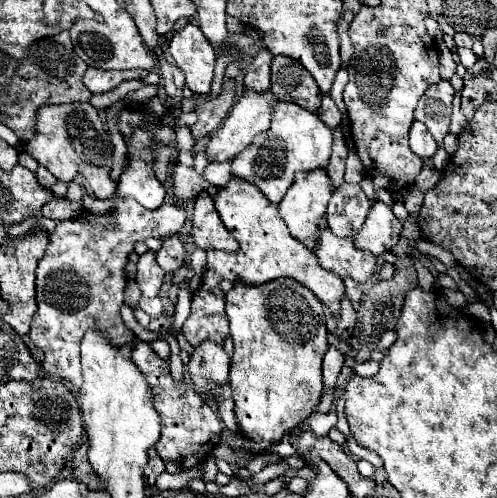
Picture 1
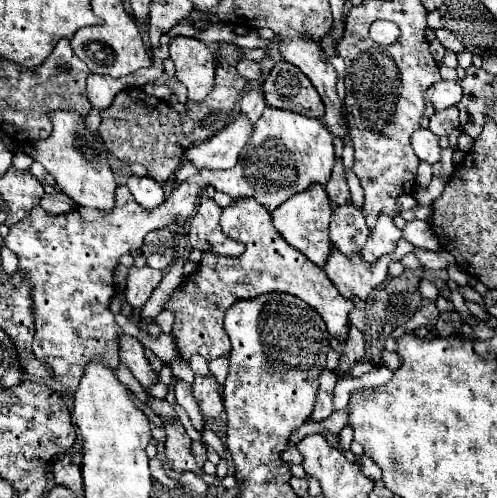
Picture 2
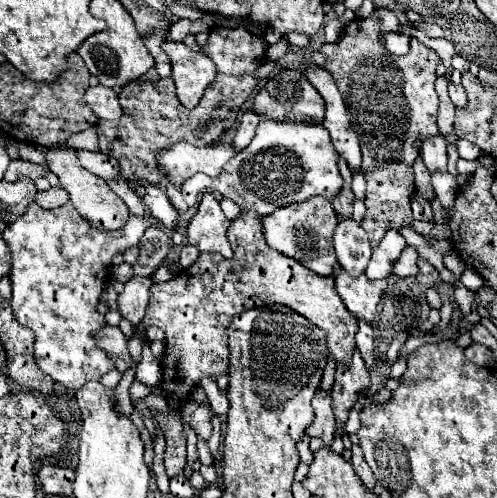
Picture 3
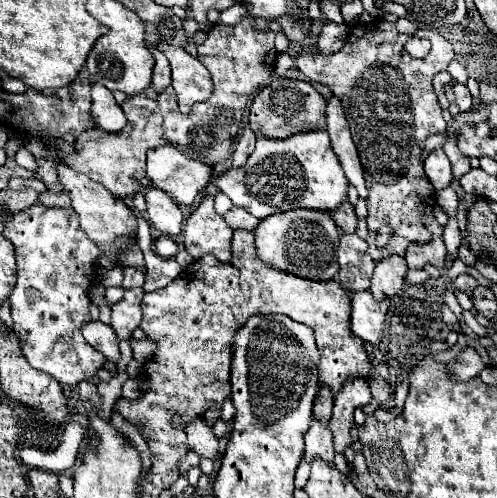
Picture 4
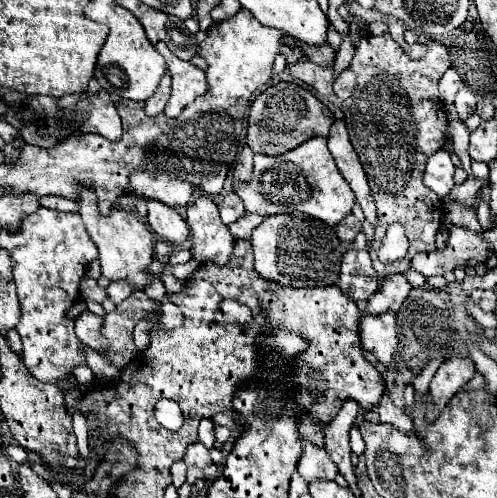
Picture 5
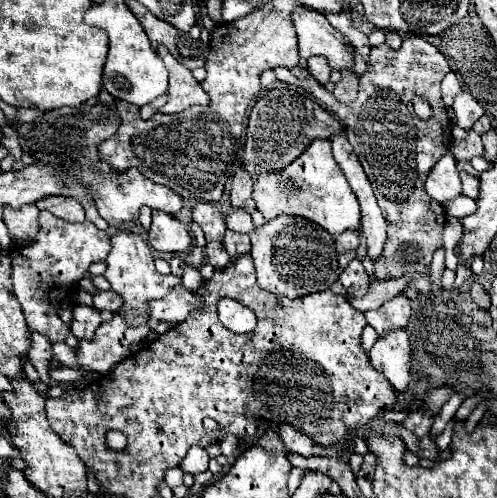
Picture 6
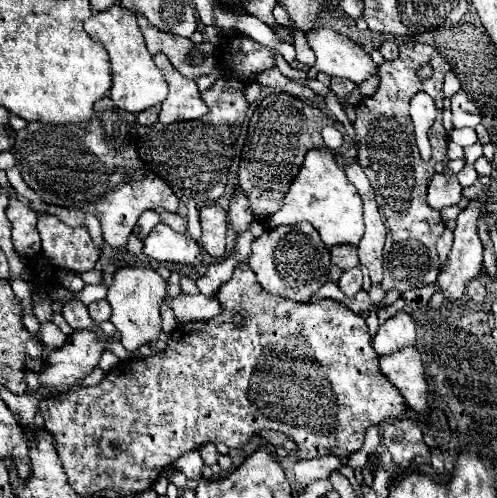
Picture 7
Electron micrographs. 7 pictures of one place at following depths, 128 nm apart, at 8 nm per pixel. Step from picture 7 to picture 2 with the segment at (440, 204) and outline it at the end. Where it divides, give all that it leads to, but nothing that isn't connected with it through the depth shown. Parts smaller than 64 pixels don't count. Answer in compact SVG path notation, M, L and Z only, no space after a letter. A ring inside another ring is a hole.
M420 128L412 134L412 148L416 152L416 156L424 162L438 162L440 160L440 146L438 146L438 138L428 130L428 128Z

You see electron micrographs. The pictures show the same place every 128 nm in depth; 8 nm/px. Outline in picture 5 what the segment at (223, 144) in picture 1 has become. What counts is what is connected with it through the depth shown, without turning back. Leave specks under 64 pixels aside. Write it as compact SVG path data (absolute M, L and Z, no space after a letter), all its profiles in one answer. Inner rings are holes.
M134 172L130 174L130 186L134 194L156 198L174 208L188 206L194 196L194 186L190 182L168 174L152 176L150 172Z

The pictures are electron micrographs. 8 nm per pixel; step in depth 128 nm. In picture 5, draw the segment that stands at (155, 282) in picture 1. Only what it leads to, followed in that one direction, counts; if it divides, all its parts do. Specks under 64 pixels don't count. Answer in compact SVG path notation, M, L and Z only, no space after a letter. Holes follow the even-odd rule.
M134 290L124 302L116 306L114 312L106 314L104 336L108 336L110 348L104 354L118 368L124 368L124 364L130 364L134 354L138 352L132 340L132 332L136 322L140 322L148 312L152 312L152 308L154 308L152 300L142 290Z

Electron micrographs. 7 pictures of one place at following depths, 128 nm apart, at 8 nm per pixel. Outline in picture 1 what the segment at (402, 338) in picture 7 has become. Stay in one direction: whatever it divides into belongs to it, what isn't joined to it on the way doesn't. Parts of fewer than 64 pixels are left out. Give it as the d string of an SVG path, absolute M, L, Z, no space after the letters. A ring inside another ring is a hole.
M380 200L372 202L368 218L360 232L356 232L354 246L372 252L374 256L380 256L382 252L388 252L396 246L400 236L402 224L394 216L392 208Z

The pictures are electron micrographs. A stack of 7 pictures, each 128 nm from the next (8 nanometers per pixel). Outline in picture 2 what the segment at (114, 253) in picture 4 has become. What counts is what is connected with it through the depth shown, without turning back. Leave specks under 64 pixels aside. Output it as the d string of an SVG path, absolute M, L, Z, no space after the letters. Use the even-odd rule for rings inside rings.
M56 110L48 114L54 130L46 140L32 142L28 146L28 154L40 162L56 180L60 190L68 194L76 204L98 208L98 210L112 210L114 206L114 192L116 180L114 172L108 162L108 150L98 132L92 132L86 126L86 120L76 110Z

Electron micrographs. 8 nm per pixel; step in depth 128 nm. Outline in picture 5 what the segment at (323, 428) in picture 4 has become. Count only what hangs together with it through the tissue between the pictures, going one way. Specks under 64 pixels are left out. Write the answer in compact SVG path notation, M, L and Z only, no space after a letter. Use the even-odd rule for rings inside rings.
M304 440L304 452L298 462L298 472L306 482L312 482L316 478L334 480L336 478L336 464L332 464L328 452L324 452L324 446L312 444L310 440Z

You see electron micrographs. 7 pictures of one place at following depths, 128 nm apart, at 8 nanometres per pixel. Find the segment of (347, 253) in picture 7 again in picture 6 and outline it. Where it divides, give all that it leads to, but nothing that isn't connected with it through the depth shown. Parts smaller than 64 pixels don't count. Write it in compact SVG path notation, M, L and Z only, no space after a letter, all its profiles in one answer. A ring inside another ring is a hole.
M348 230L348 232L342 232L342 234L338 234L336 238L336 248L338 248L338 252L348 252L348 250L354 250L354 248L358 248L358 232L356 230Z

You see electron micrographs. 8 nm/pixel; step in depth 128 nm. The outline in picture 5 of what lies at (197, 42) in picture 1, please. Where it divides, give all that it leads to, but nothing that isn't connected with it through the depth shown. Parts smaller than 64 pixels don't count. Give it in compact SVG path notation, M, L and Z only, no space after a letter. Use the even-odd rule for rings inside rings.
M164 42L156 44L158 52L166 58L170 76L172 76L172 96L164 108L164 114L170 118L178 118L180 112L194 102L198 96L206 94L208 90L208 80L206 80L206 72L198 66L194 66L188 60L180 60L178 56L174 56L168 46Z

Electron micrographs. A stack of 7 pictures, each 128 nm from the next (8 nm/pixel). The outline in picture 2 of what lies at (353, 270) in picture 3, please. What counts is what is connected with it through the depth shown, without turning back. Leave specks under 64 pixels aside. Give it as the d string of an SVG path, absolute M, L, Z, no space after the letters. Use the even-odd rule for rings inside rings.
M352 202L334 206L332 220L330 220L330 238L340 252L346 256L358 254L366 242L370 228L366 226L362 208L354 206Z

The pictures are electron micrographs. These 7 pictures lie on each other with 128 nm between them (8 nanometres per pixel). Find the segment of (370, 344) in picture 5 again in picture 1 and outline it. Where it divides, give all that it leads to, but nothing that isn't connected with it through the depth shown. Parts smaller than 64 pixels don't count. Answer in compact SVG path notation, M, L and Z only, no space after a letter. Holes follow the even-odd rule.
M322 228L314 254L320 264L340 278L352 276L358 282L366 282L376 270L376 256L358 250L352 240L338 238L330 228Z

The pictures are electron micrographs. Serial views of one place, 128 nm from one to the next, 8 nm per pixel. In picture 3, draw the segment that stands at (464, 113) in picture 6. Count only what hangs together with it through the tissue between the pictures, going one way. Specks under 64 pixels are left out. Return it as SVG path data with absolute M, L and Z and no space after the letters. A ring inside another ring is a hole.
M450 84L448 86L448 94L450 94L450 100L456 104L456 106L464 106L466 104L466 92L460 84Z

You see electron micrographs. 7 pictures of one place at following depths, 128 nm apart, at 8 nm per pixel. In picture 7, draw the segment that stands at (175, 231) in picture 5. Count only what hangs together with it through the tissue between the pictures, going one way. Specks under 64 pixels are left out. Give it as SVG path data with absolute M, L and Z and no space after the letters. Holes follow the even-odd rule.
M156 224L154 230L144 238L146 256L158 262L174 262L174 264L192 264L198 266L202 258L200 244L192 240L188 234L178 234L166 224Z

